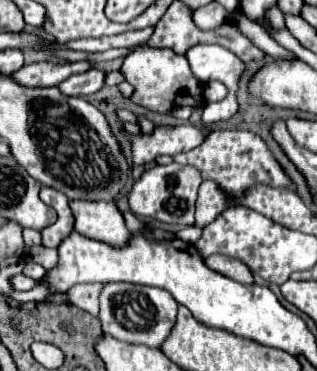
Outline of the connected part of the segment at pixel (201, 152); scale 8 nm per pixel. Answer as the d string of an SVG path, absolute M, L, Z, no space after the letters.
M245 130L209 132L205 136L203 144L199 144L197 148L193 148L189 152L175 154L173 160L179 164L195 164L195 168L199 168L203 172L205 180L215 180L229 196L241 196L241 192L245 192L251 184L259 184L259 182L275 184L275 186L283 184L293 190L291 180L285 176L279 162L269 152L267 144L263 140L259 140L259 136L253 132L245 132Z

